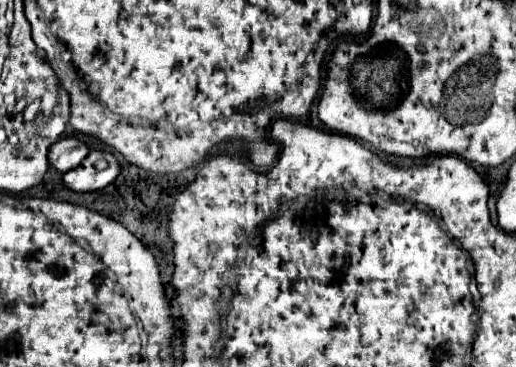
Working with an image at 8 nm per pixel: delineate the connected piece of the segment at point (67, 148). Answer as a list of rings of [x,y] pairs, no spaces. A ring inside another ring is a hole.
[[[66,137],[66,139],[60,139],[54,145],[50,145],[48,163],[56,171],[66,173],[66,171],[74,169],[78,163],[82,163],[82,159],[86,155],[88,155],[88,145],[86,143],[74,139],[74,137]]]

